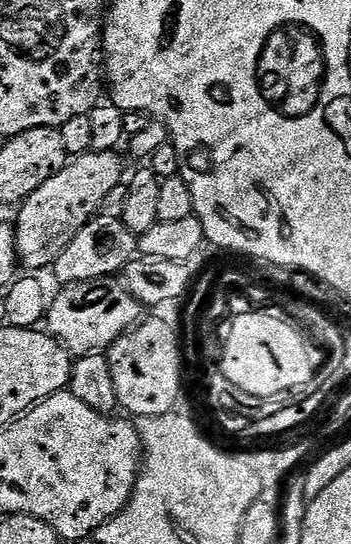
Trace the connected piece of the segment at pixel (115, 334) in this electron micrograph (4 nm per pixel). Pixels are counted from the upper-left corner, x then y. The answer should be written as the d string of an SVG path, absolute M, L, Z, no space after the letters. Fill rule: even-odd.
M109 277L85 283L69 283L51 296L46 316L46 330L69 355L98 355L107 352L126 332L141 322L142 304L130 293L123 278Z

